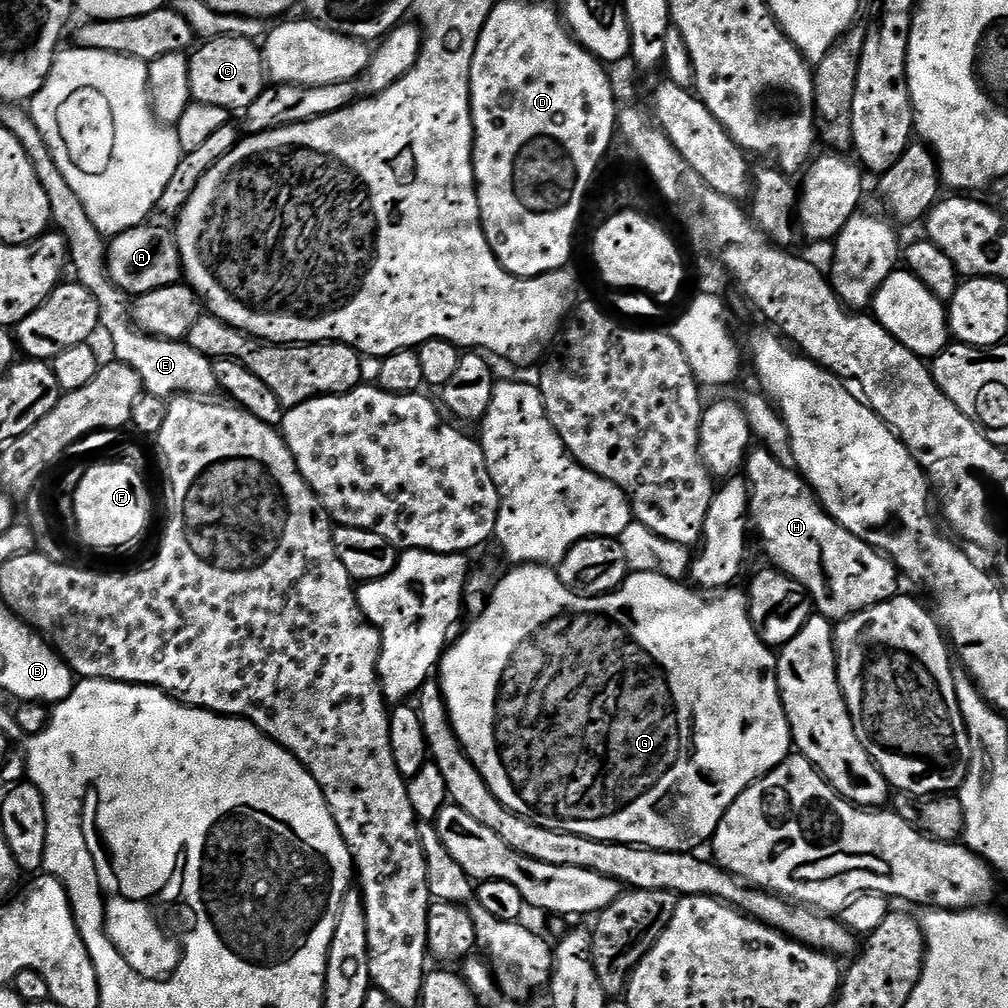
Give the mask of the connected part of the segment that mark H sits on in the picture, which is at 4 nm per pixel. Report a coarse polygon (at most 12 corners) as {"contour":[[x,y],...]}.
{"contour":[[746,457],[764,552],[839,622],[901,591],[796,470]]}

